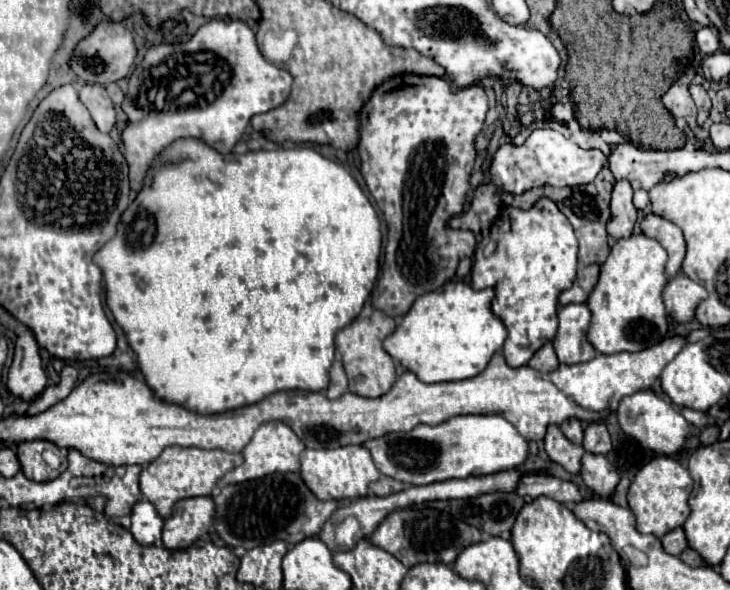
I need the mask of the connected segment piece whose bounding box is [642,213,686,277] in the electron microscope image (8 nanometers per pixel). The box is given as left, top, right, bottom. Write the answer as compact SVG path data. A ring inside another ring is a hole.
M646 215L642 221L642 231L648 237L654 237L660 241L660 245L668 253L668 263L666 263L666 273L668 277L674 277L682 269L682 261L686 255L686 243L682 231L668 219L658 217L658 215Z

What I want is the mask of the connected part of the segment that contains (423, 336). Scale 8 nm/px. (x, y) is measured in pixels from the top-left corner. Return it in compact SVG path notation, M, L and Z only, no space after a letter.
M448 281L448 285L442 285L440 289L436 289L436 293L424 293L424 297L418 297L418 299L414 301L412 309L402 317L402 323L394 329L394 333L390 333L390 335L384 339L384 349L386 349L394 359L398 359L408 371L416 373L416 377L420 377L420 381L424 381L424 383L460 381L460 379L476 377L476 373L482 373L482 371L486 369L490 357L502 347L502 343L504 343L504 339L506 339L506 333L508 333L506 327L504 327L504 323L500 321L500 317L496 317L496 315L492 313L492 307L490 307L492 299L494 299L494 289L490 289L490 287L488 287L488 289L482 289L482 291L474 291L474 289L472 289L468 283L464 283L464 281Z

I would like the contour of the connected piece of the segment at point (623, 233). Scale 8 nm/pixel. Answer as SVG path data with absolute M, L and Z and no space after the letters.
M616 181L610 201L612 217L608 221L608 235L614 239L624 239L632 235L638 211L632 203L632 187L628 181Z

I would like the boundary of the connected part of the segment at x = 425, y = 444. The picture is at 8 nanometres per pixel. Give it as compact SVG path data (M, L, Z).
M458 415L442 425L418 425L408 433L390 433L378 439L366 441L366 447L370 449L376 467L380 473L402 481L404 485L428 485L434 481L446 481L446 479L464 479L470 475L488 475L498 473L504 469L516 469L528 459L528 439L520 437L516 427L506 421L502 415Z

